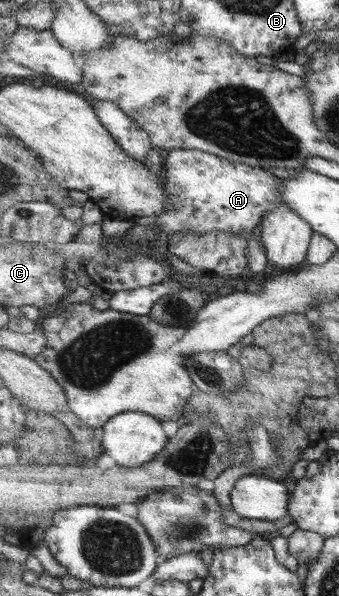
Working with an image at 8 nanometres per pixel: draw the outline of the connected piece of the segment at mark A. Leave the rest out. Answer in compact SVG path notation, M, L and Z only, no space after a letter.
M173 149L165 153L163 163L164 175L169 179L166 194L172 204L164 213L158 214L158 231L166 236L175 233L198 232L206 233L212 230L222 230L237 234L253 234L258 230L264 215L273 212L276 207L283 207L284 198L280 197L283 180L265 172L263 167L254 167L228 158L221 158L210 152L199 149Z

